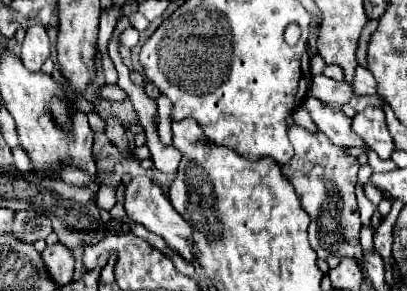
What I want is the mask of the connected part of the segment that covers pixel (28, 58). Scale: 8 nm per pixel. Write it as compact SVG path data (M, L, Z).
M33 26L33 30L27 30L27 36L21 44L21 60L27 70L39 72L47 58L49 58L47 30L41 30L41 26Z

